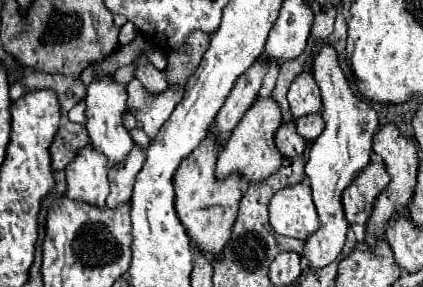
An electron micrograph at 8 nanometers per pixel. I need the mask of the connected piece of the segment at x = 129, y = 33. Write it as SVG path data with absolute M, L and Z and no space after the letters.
M127 22L123 28L120 28L119 32L119 44L121 46L125 46L125 44L131 44L133 40L135 40L135 36L137 36L137 30L135 30L135 26L131 24L131 22Z

